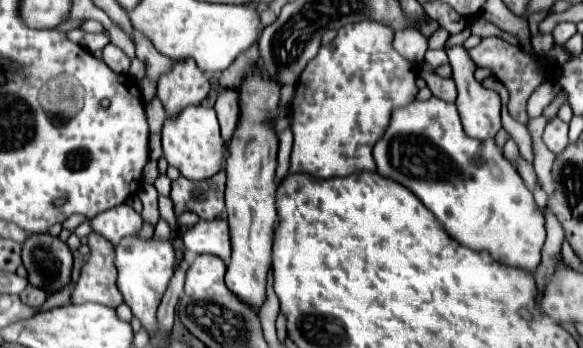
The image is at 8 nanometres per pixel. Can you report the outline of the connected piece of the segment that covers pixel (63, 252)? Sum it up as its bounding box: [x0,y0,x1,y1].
[22,232,72,294]

